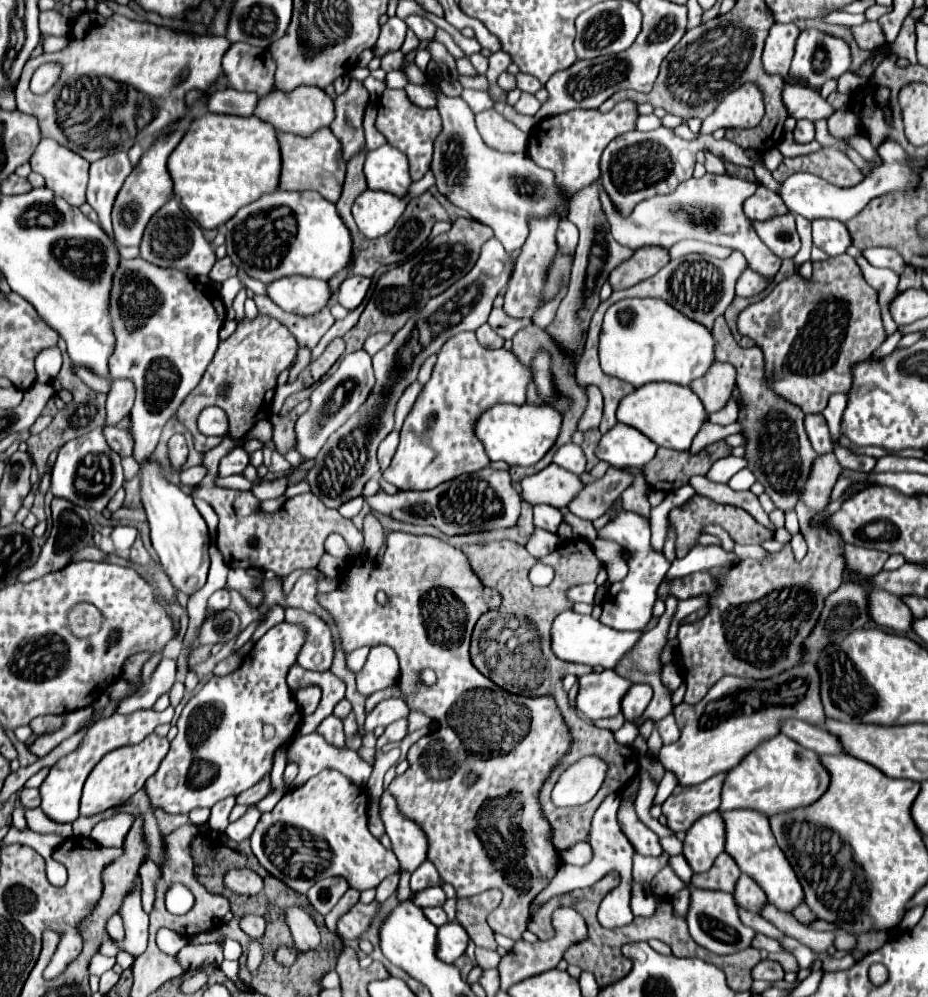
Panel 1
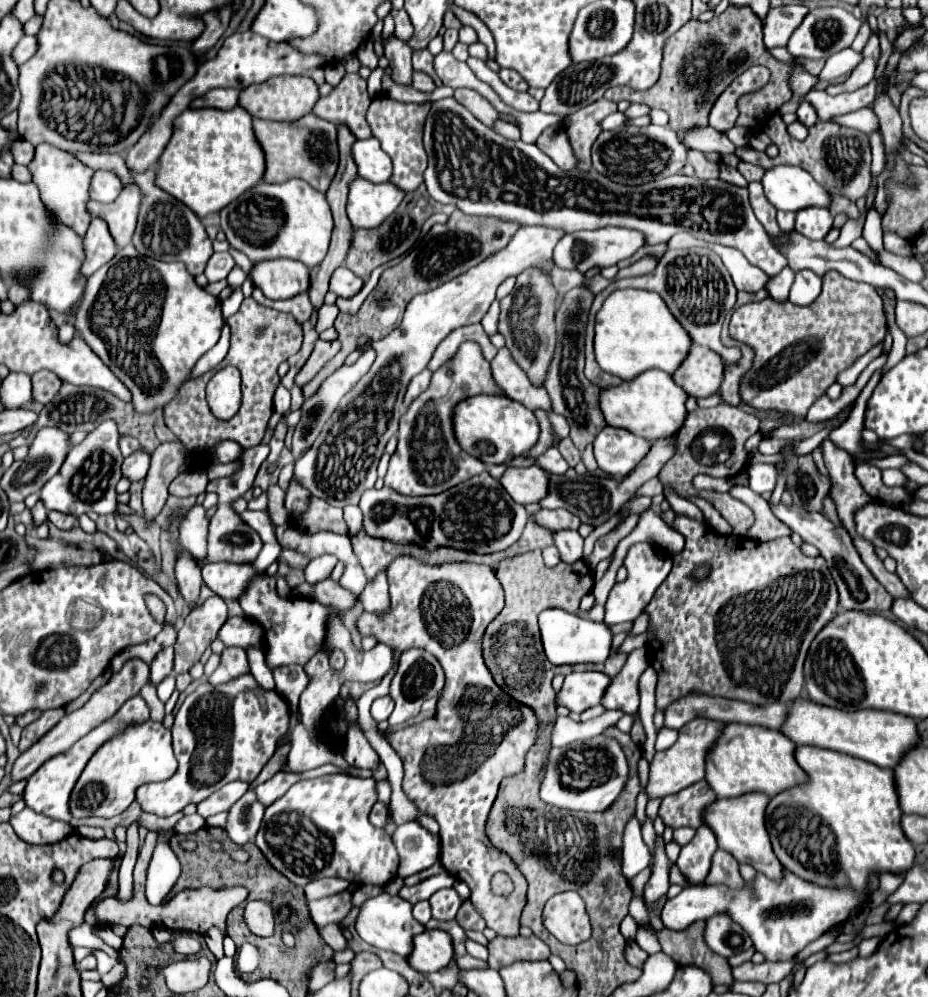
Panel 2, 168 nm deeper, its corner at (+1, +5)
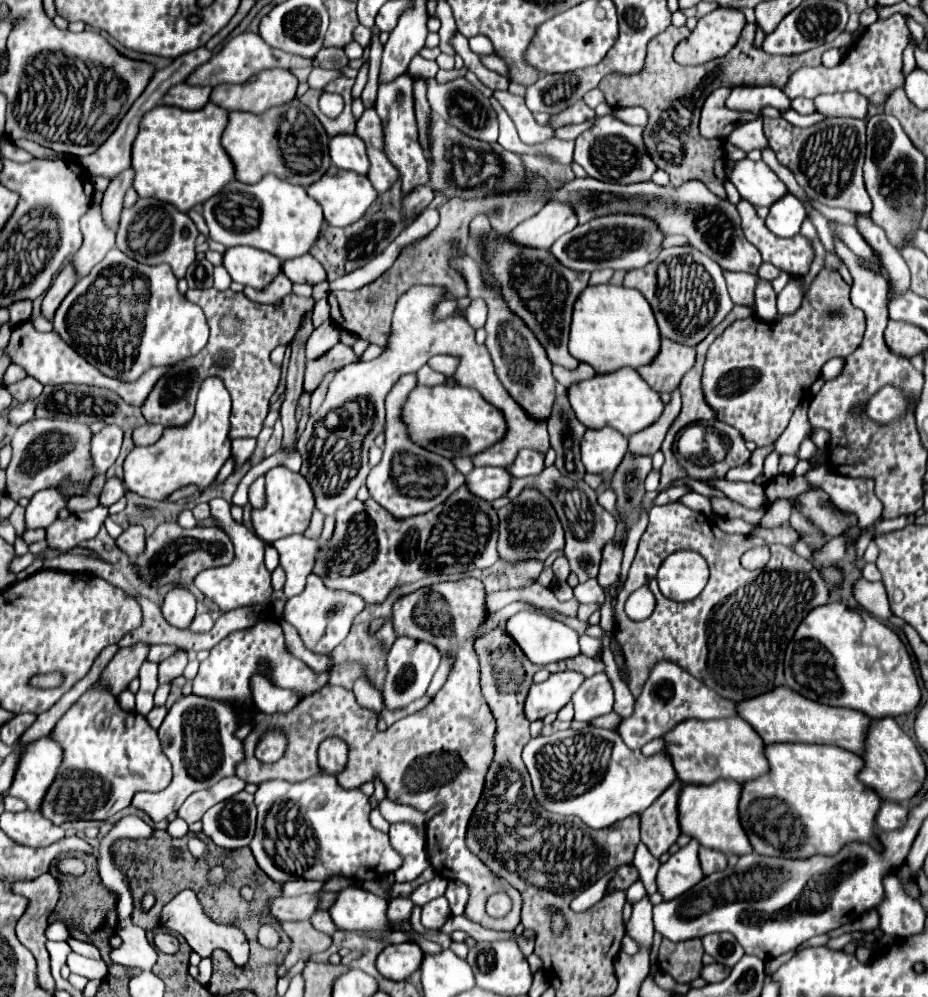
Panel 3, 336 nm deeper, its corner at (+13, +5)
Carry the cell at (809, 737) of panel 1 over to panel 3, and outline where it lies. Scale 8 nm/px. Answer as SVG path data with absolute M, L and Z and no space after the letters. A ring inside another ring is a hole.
M660 660L652 666L642 692L636 698L632 716L622 718L618 732L624 740L624 744L628 744L628 748L636 750L636 748L642 748L644 744L648 744L650 740L660 738L662 734L666 734L668 730L672 730L676 724L680 724L686 718L712 720L712 718L730 718L730 716L738 716L734 702L724 700L722 696L718 696L716 692L706 688L700 680L696 680L694 676L684 672L678 664Z

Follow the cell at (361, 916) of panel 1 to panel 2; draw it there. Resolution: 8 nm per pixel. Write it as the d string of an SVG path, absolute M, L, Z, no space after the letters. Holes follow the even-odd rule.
M344 890L336 896L328 896L328 898L308 902L308 908L310 908L312 920L318 926L340 924L348 916L348 912L352 910L352 894L348 890Z

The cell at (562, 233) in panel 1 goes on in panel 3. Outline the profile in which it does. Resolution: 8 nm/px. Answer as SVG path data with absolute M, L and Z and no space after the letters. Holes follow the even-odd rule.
M608 214L600 218L592 218L586 224L578 224L572 232L560 236L552 244L552 254L568 268L578 272L594 272L600 268L612 270L634 270L644 268L648 262L656 260L662 250L666 234L658 228L652 218L642 214Z

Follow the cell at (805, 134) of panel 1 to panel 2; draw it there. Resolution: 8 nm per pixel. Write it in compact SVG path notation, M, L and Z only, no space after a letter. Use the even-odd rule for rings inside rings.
M802 102L802 104L800 104L800 108L798 108L796 116L798 116L798 122L802 122L806 128L812 128L812 126L818 122L816 110L814 110L808 102Z

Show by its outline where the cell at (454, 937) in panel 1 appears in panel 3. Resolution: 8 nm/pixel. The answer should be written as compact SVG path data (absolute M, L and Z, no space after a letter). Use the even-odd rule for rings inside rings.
M404 942L386 946L376 958L376 970L388 980L406 980L420 968L422 950L418 944Z

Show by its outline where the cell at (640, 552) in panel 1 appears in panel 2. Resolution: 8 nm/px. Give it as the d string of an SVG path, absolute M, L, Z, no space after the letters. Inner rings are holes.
M638 542L628 550L628 556L624 560L624 566L628 570L628 576L624 582L614 584L614 588L608 594L606 600L606 614L604 614L604 622L608 626L612 624L620 624L620 622L632 622L636 620L644 608L648 606L648 602L652 600L656 588L664 582L664 578L668 576L668 572L672 570L672 558L668 554L664 554L662 550L658 550L654 544L648 542Z

